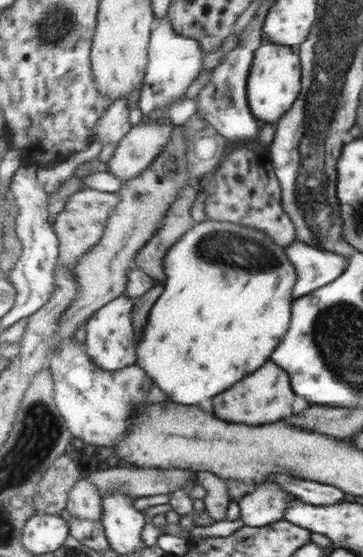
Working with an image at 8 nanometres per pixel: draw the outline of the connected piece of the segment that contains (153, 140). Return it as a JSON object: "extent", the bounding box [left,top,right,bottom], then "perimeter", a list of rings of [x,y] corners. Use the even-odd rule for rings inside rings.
{"extent":[104,120,175,181],"perimeter":[[[151,120],[133,125],[117,144],[113,157],[104,169],[124,181],[138,178],[171,144],[175,125],[156,124]]]}

